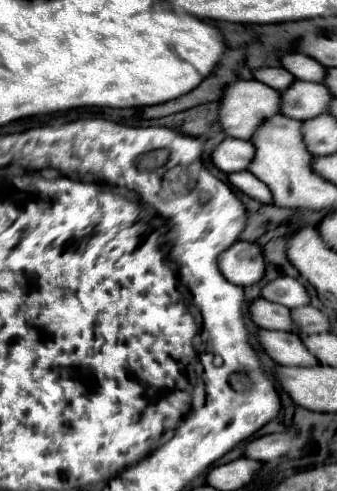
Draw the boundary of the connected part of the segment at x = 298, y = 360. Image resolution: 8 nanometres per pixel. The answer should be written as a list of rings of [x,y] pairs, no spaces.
[[[260,331],[260,343],[264,351],[280,365],[288,367],[314,367],[320,361],[304,347],[302,339],[296,333],[282,331]]]

